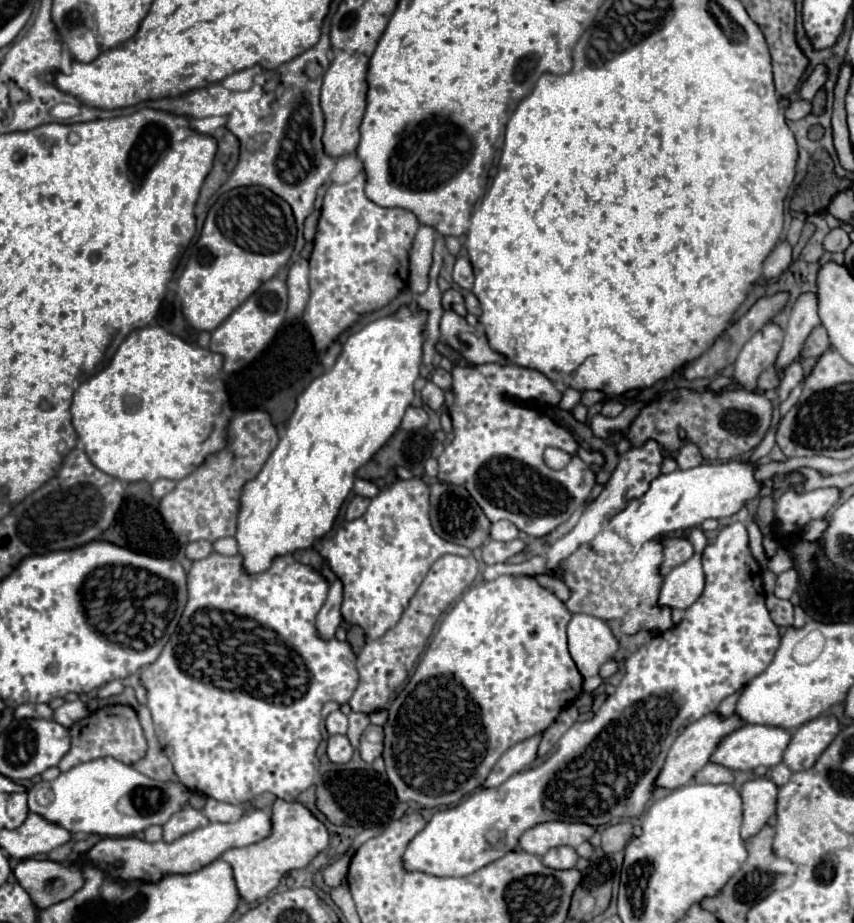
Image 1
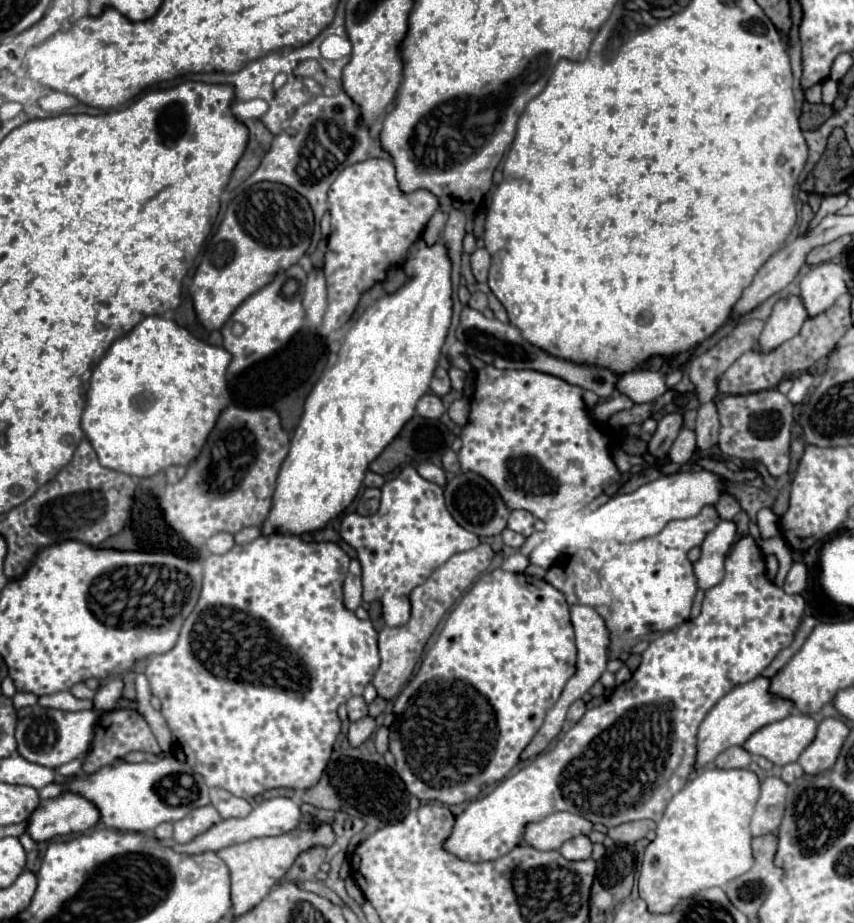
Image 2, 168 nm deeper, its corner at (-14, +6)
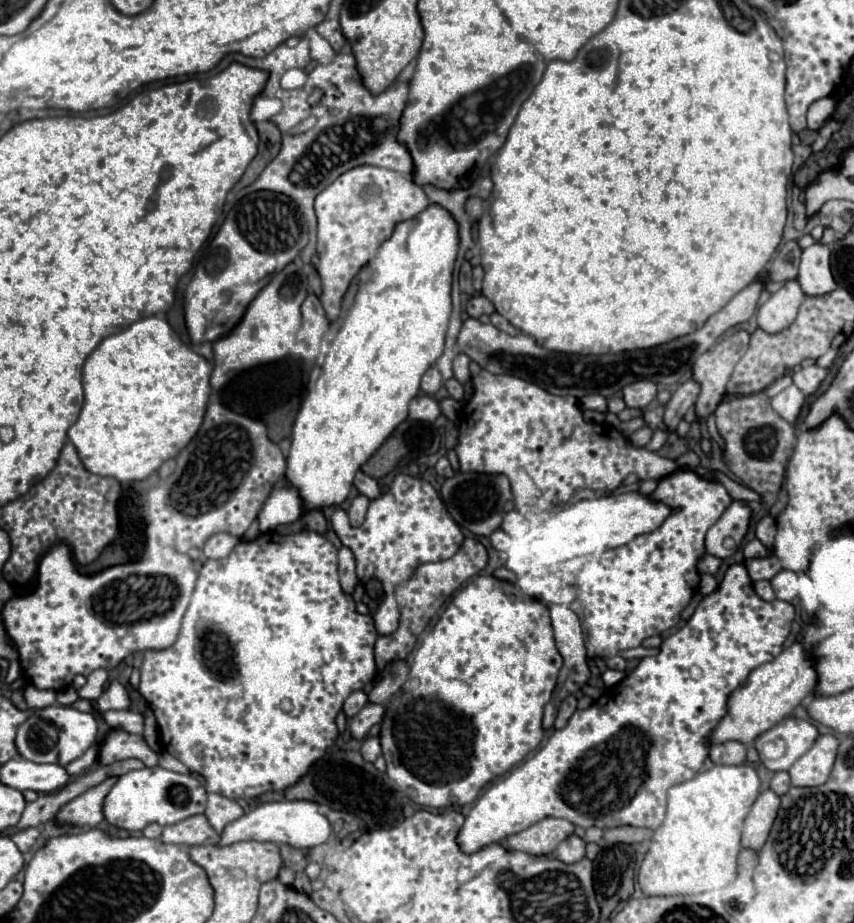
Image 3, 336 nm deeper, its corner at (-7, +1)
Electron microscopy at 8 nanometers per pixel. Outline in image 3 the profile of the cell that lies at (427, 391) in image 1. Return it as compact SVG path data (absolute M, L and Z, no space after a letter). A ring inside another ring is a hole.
M429 367L421 379L421 391L427 393L427 395L435 395L441 387L443 379L441 379L441 373L435 369L435 367Z

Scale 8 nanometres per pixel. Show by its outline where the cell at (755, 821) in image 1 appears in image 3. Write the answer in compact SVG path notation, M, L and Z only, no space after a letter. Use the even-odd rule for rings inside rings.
M767 789L763 793L759 793L757 801L753 803L747 819L745 819L745 827L743 827L743 847L753 849L753 851L761 851L761 847L767 841L767 835L771 831L771 825L777 817L779 811L779 797Z

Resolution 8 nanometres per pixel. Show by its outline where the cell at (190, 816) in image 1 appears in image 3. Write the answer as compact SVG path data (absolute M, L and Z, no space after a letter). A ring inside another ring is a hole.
M193 815L187 817L175 825L163 827L161 841L165 843L175 843L181 847L193 847L193 845L203 845L209 843L217 837L205 815Z

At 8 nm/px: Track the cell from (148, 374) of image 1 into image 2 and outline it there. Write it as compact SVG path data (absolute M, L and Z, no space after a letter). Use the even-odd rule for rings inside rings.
M162 316L144 318L124 338L116 340L92 372L82 414L82 430L90 438L100 464L138 478L154 476L170 466L188 466L200 454L220 410L230 406L226 382L230 360L232 356L224 348L194 338L186 328Z

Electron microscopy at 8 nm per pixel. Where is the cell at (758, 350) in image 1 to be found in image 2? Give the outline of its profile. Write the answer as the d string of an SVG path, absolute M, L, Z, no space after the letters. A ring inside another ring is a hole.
M788 296L774 304L772 316L766 320L766 326L760 334L760 352L768 354L776 346L784 344L788 338L794 338L800 332L800 326L808 318L806 308L800 298Z

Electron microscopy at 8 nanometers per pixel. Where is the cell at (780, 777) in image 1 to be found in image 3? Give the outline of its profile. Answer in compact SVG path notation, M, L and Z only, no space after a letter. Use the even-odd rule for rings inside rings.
M785 771L781 773L775 773L775 777L771 779L771 791L777 793L777 795L785 795L789 791L791 783L789 783L789 775Z

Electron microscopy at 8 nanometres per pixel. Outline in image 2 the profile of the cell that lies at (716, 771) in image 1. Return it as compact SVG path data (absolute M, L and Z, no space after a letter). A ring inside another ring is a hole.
M732 746L732 748L724 750L714 760L714 766L720 766L720 768L748 768L750 758L752 756L746 750L742 750L742 746Z

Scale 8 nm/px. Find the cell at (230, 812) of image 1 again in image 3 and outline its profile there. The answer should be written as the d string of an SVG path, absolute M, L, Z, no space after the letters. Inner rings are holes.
M209 793L209 799L207 799L207 811L205 811L205 817L209 819L209 823L213 825L213 829L217 833L221 833L225 829L227 823L239 819L245 811L241 809L241 805L233 799L227 799L223 795L217 795L217 793Z

